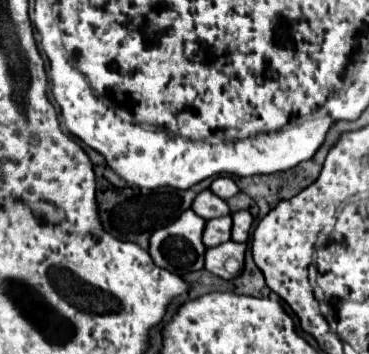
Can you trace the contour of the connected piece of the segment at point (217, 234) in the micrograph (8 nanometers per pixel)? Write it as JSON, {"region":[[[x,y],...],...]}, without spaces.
{"region":[[[231,216],[213,218],[211,222],[205,224],[205,230],[203,230],[205,248],[215,248],[229,240],[231,240]]]}

